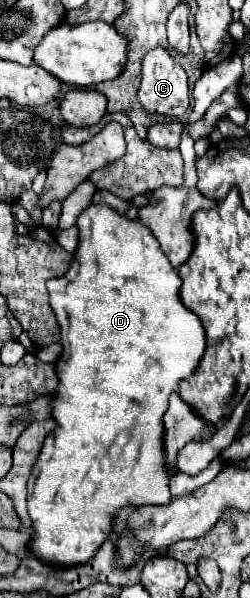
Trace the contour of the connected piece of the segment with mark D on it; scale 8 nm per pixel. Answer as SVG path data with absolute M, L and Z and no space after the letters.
M91 204L85 212L81 212L77 220L79 228L79 248L75 252L75 262L69 268L69 272L63 278L53 278L47 282L49 288L49 302L53 306L53 312L57 314L57 322L61 326L61 344L63 354L57 362L59 372L59 388L57 388L57 406L53 406L53 418L61 426L61 430L55 430L45 440L45 446L41 448L41 454L37 458L37 464L31 470L29 478L29 516L33 520L35 536L31 540L31 552L55 566L69 566L69 564L85 564L95 550L101 546L105 538L111 536L111 524L113 514L117 514L125 504L169 504L172 496L169 489L169 478L165 478L165 462L161 462L161 414L165 414L169 404L169 394L177 390L177 382L181 378L189 378L189 374L195 370L199 358L205 352L205 330L199 322L199 318L181 306L179 300L179 288L181 278L177 270L169 264L167 256L159 248L159 242L151 236L151 230L147 230L139 220L129 220L115 210L111 210L105 204Z

